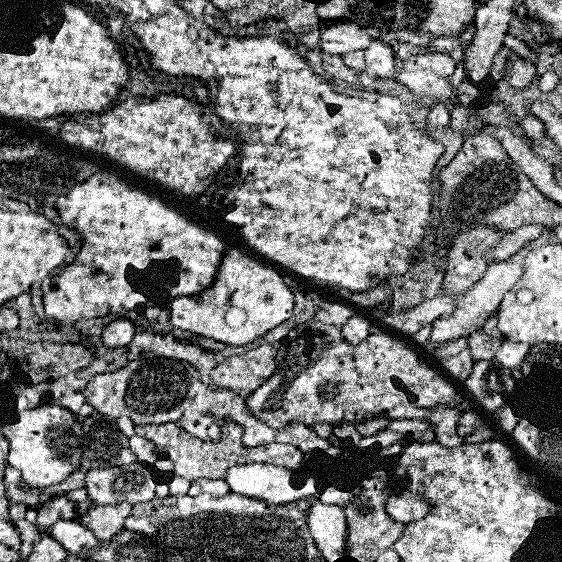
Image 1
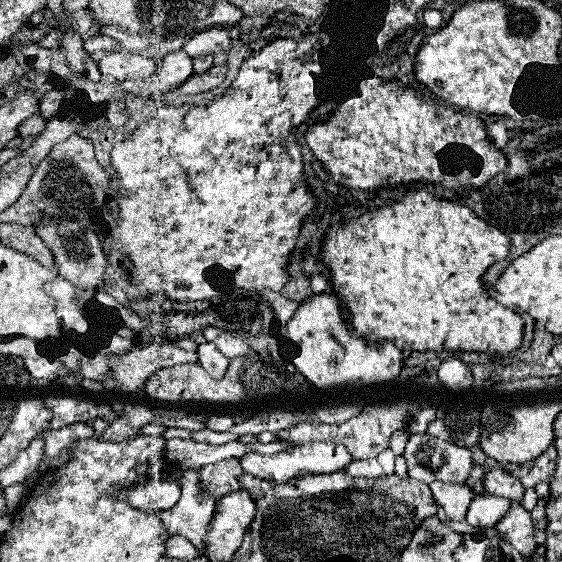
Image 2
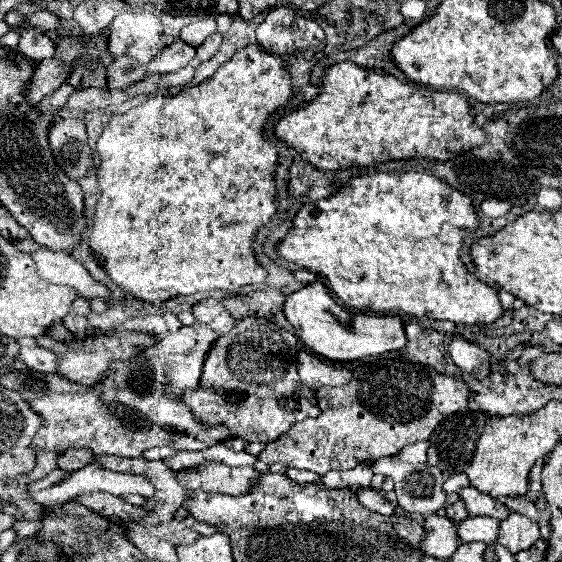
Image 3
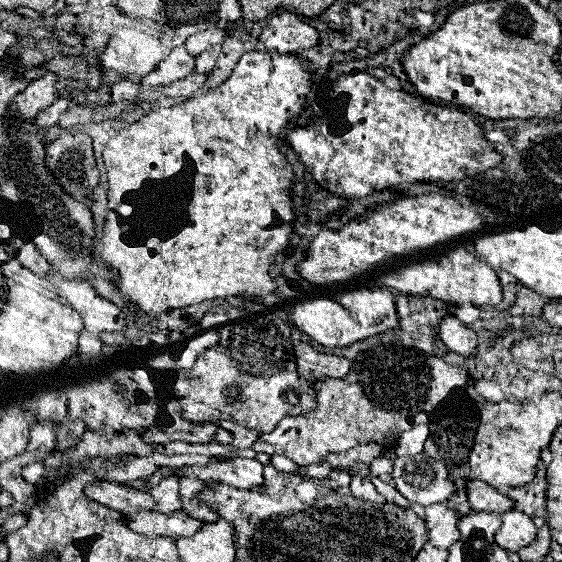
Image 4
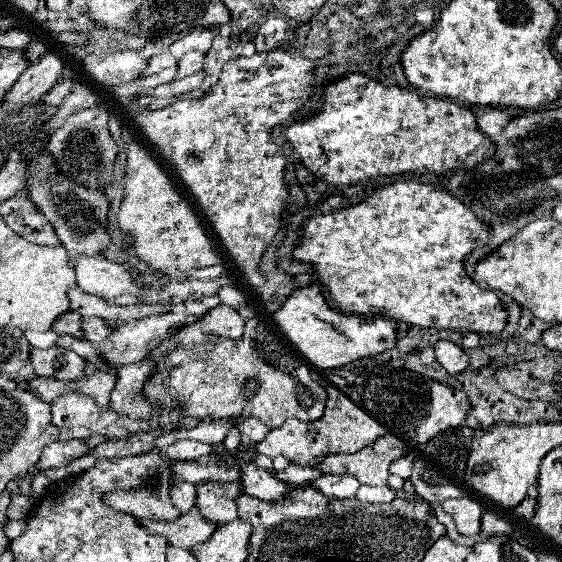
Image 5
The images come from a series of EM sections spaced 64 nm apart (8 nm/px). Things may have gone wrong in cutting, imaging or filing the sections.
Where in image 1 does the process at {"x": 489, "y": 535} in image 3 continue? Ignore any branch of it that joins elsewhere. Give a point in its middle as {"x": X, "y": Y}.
{"x": 77, "y": 541}

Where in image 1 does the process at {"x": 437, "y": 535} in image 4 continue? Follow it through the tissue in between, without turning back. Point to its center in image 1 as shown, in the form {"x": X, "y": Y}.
{"x": 104, "y": 521}

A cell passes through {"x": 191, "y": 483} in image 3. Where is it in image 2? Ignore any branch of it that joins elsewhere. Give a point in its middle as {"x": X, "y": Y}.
{"x": 318, "y": 458}

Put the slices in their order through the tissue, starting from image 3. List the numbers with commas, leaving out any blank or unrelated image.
3, 4, 5, 2, 1

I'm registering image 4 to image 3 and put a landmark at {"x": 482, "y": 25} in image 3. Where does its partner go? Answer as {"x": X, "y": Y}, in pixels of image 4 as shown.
{"x": 487, "y": 39}

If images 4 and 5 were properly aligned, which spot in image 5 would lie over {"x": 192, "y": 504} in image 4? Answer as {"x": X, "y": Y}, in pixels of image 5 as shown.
{"x": 200, "y": 509}

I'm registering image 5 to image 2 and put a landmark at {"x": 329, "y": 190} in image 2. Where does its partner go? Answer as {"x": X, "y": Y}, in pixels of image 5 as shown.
{"x": 320, "y": 187}

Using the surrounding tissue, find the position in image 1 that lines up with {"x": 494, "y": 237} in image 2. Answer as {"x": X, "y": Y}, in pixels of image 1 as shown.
{"x": 79, "y": 198}

